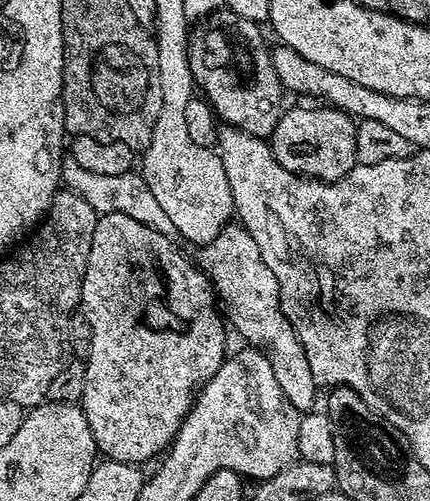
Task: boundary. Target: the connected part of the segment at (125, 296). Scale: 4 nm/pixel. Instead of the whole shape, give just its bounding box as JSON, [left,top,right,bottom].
[80,214,227,464]

